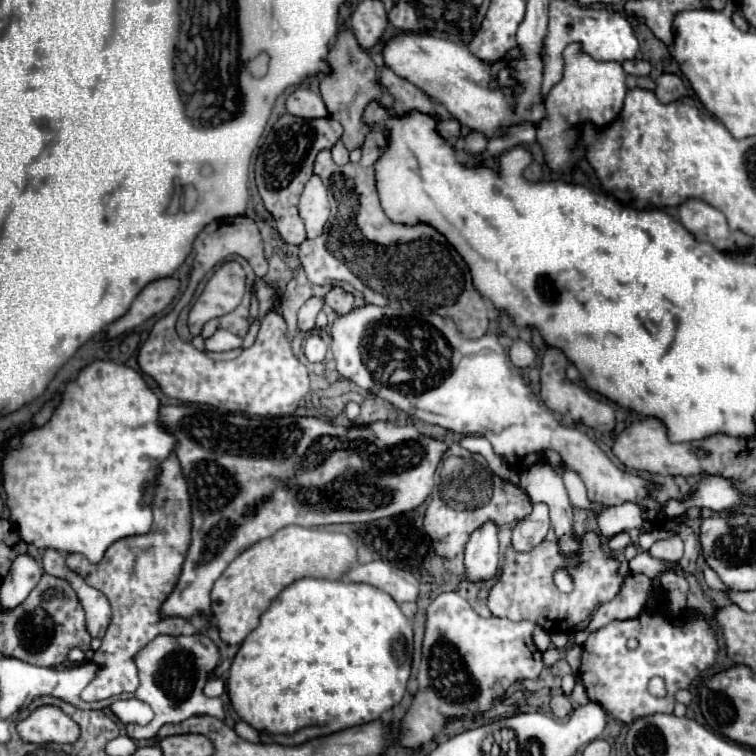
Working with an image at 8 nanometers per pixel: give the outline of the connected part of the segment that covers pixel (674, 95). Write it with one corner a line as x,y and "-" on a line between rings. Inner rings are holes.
660,75
656,79
656,91
654,93
660,99
660,103
678,101
680,97
684,97
684,83
676,75

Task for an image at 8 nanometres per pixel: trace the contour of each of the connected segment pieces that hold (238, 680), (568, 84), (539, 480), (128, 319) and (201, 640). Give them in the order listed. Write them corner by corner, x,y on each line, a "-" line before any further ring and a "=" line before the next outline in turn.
306,577
300,581
294,581
292,585
288,585
268,607
268,611
260,617
260,625
244,639
244,643
240,645
232,667
228,671
228,695
232,701
232,707
236,709
236,713
256,731
262,733
270,733
274,735
282,745
300,745
308,739
318,737
320,729
322,731
342,731
348,727
356,727
362,723
370,723
380,719
380,715
388,709
392,709
396,703
402,701
404,693
406,693
406,683
410,677
410,665
412,665
412,625
410,619
400,611
400,605
386,595
384,591
366,585
366,583
352,583
352,581
328,581
328,579
314,579
314,577
=
572,43
564,51
564,77
562,81
552,87
546,95
546,115
536,123
538,143
544,151
546,165
556,173
570,173
574,165
586,157
586,149
580,143
582,131
580,125
592,123
596,129
604,129
612,125
624,105
626,97
626,73
622,71
620,63
600,63
594,61
590,55
582,53
578,43
=
534,463
520,473
520,487
532,503
546,503
550,507
552,527
558,535
564,553
578,549
578,537
572,531
572,505
562,483
560,471
548,463
=
172,277
148,283
140,291
140,295
134,299
130,311
124,317
120,317
118,321
114,321
112,325
108,325
106,337
114,339
114,337
118,337
122,333
132,331
134,327
138,327
146,319
162,313
172,303
176,291
178,291
178,281
172,279
=
162,635
148,643
138,655
136,655
136,669
140,677
140,685
130,697
136,697
140,701
146,701
152,711
154,719
146,725
130,725
128,735
132,739
154,739
158,729
166,723
182,723
184,719
192,715
212,715
216,719
224,719
224,703
220,697
210,699
204,695
204,683
208,675
220,665
220,653
218,647
212,643
206,635
180,635
170,637

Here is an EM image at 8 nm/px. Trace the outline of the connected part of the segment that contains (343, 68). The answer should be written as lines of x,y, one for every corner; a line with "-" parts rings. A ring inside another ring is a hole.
344,27
342,33
338,35
334,47
328,53
328,67
330,67
330,71
320,75
320,93
322,93
322,99
328,107
330,117
340,121
344,127
342,143
352,151
356,147
362,147
366,133
372,129
372,125
364,123
364,119
362,119
366,107
372,101
382,103
382,89
378,85
378,79
376,79
376,65
366,55
366,51
360,49
352,31
348,31

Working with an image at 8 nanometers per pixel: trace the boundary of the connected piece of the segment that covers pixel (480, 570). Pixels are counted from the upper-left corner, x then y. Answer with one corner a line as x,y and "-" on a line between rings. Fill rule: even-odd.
486,521
478,527
464,551
464,565
466,577
470,581
490,579
498,573
498,525
494,521

